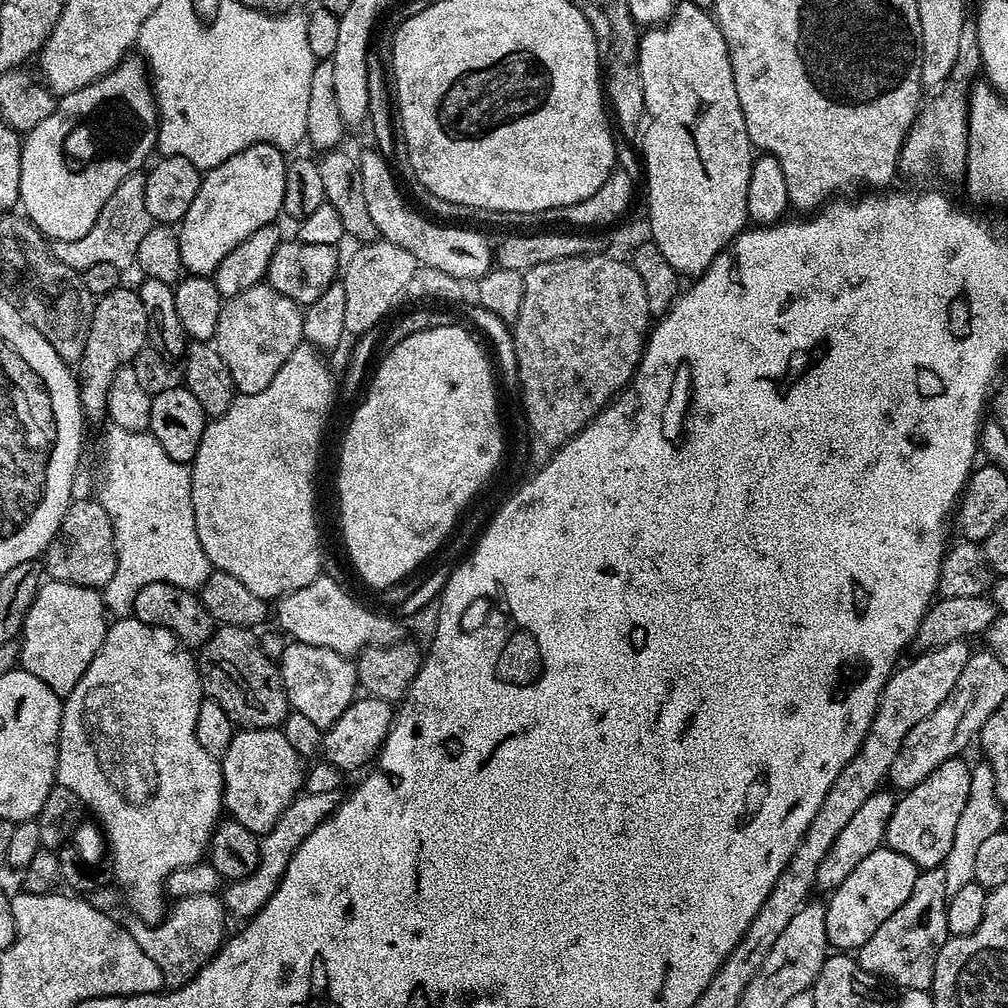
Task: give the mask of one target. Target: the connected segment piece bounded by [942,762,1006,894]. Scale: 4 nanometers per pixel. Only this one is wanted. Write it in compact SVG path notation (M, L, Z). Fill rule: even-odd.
M987 762L979 763L971 765L970 795L966 797L966 807L958 817L958 826L954 830L954 843L950 845L950 854L946 854L942 865L946 874L946 890L949 894L973 883L974 861L978 855L978 849L986 843L986 838L990 838L990 834L999 832L1005 827L1006 813L1002 810L996 793L993 770Z

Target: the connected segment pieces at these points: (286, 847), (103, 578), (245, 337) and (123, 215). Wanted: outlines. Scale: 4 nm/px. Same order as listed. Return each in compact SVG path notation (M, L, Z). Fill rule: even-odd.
M334 791L330 794L304 792L292 800L290 806L286 806L286 810L282 810L278 822L274 822L272 829L259 837L260 857L258 858L258 866L254 866L254 870L246 878L231 881L227 885L228 889L227 887L223 889L222 899L225 909L231 915L233 912L236 916L244 916L243 918L255 916L279 886L280 879L284 877L284 871L294 854L294 850L298 850L298 846L302 846L304 839L340 805L341 799L341 793Z
M73 499L62 518L60 529L56 531L54 538L49 542L47 552L43 553L42 567L51 579L66 582L67 584L77 584L83 588L102 590L108 585L110 578L114 578L114 570L116 569L114 526L110 522L110 514L100 505L99 499Z
M267 282L242 290L242 294L225 303L218 318L214 347L222 362L226 362L226 370L230 370L237 393L258 394L258 390L266 390L266 386L274 382L274 374L282 370L290 354L294 354L304 340L303 321L301 305L286 298L286 294L278 294Z
M143 171L132 172L120 183L118 190L110 194L97 220L82 238L77 241L55 241L50 252L55 260L81 274L86 266L95 266L98 262L111 262L122 270L128 270L128 267L131 269L135 265L138 246L153 223L150 210L146 210L146 175Z

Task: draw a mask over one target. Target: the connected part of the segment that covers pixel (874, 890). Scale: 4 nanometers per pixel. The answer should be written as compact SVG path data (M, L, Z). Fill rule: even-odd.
M881 846L862 858L850 874L846 874L846 882L837 886L826 900L826 934L828 943L836 950L858 950L910 898L910 890L914 890L914 882L918 869L910 858L898 854L892 848Z

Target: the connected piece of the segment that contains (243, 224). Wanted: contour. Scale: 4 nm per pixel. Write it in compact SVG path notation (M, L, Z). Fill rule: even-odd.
M255 144L203 173L198 194L178 225L184 272L211 277L216 268L254 230L273 223L284 210L288 160L273 144Z

